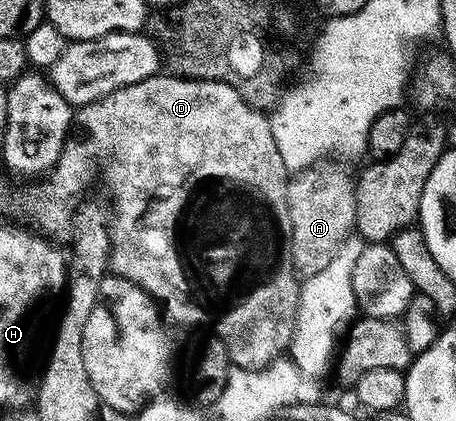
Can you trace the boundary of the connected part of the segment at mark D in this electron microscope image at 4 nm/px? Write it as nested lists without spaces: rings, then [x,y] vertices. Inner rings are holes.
[[[157,75],[144,79],[130,86],[124,86],[106,94],[104,98],[90,102],[77,108],[74,113],[74,128],[70,136],[64,140],[64,146],[56,166],[41,180],[36,183],[36,193],[32,193],[32,201],[36,205],[22,205],[26,216],[32,219],[43,236],[49,239],[57,239],[64,232],[71,230],[74,225],[74,214],[78,208],[80,196],[92,185],[92,180],[99,175],[100,169],[104,172],[104,181],[112,188],[112,197],[116,200],[116,206],[111,206],[110,236],[112,248],[110,250],[110,269],[115,276],[125,277],[138,287],[142,287],[151,296],[153,301],[162,306],[162,313],[169,322],[176,325],[208,325],[212,317],[204,305],[199,305],[192,298],[192,289],[216,289],[220,285],[220,269],[257,269],[264,273],[264,282],[253,291],[249,297],[241,299],[237,305],[229,307],[225,313],[216,317],[215,336],[223,341],[228,348],[228,356],[231,357],[233,366],[241,369],[267,369],[269,365],[276,364],[289,352],[292,338],[295,335],[296,316],[300,311],[300,287],[295,268],[292,266],[291,225],[290,211],[287,210],[287,187],[290,180],[290,171],[286,163],[282,163],[282,151],[278,151],[278,143],[275,142],[272,122],[267,116],[264,117],[243,97],[241,90],[231,81],[203,81],[197,77],[178,77],[175,75]],[[195,193],[204,194],[200,197],[200,205],[196,205]]]

